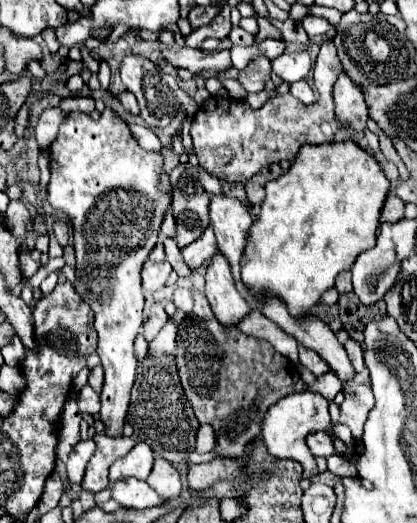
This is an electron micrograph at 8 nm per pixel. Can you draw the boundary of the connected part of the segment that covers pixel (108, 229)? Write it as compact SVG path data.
M105 108L101 118L99 120L93 120L89 114L85 112L71 112L59 126L59 134L55 138L55 142L51 144L51 182L47 186L47 200L49 204L63 212L71 224L73 224L73 246L75 246L75 256L77 256L77 278L79 278L79 284L75 284L75 290L79 292L79 296L91 306L91 310L95 312L95 330L99 334L99 346L97 346L97 354L101 358L101 364L105 368L105 384L103 384L103 392L101 392L101 418L103 418L103 424L107 426L107 436L121 436L121 430L123 430L123 424L125 424L125 416L127 416L127 408L129 408L129 396L131 396L131 388L133 388L133 382L135 382L135 368L137 368L137 360L135 360L135 350L133 350L133 340L135 336L139 334L141 330L141 324L143 324L143 304L145 304L145 298L143 298L143 292L141 292L141 266L143 262L147 260L151 248L157 244L157 234L159 234L159 226L161 226L161 220L163 220L163 214L167 212L169 208L169 200L165 196L161 196L159 188L157 188L157 176L161 172L161 166L163 166L163 156L159 152L147 152L143 150L137 140L133 138L133 134L129 132L129 126L111 110L111 108Z

